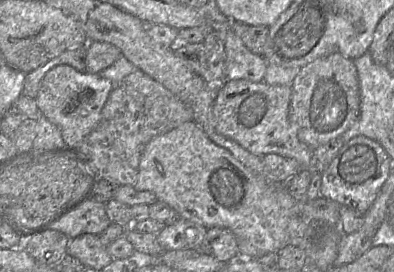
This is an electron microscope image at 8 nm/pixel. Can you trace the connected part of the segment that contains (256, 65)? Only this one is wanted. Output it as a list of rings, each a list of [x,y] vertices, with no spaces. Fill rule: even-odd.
[[[216,27],[214,30],[224,31],[226,80],[263,82],[268,64],[265,58],[251,52],[231,27]]]

